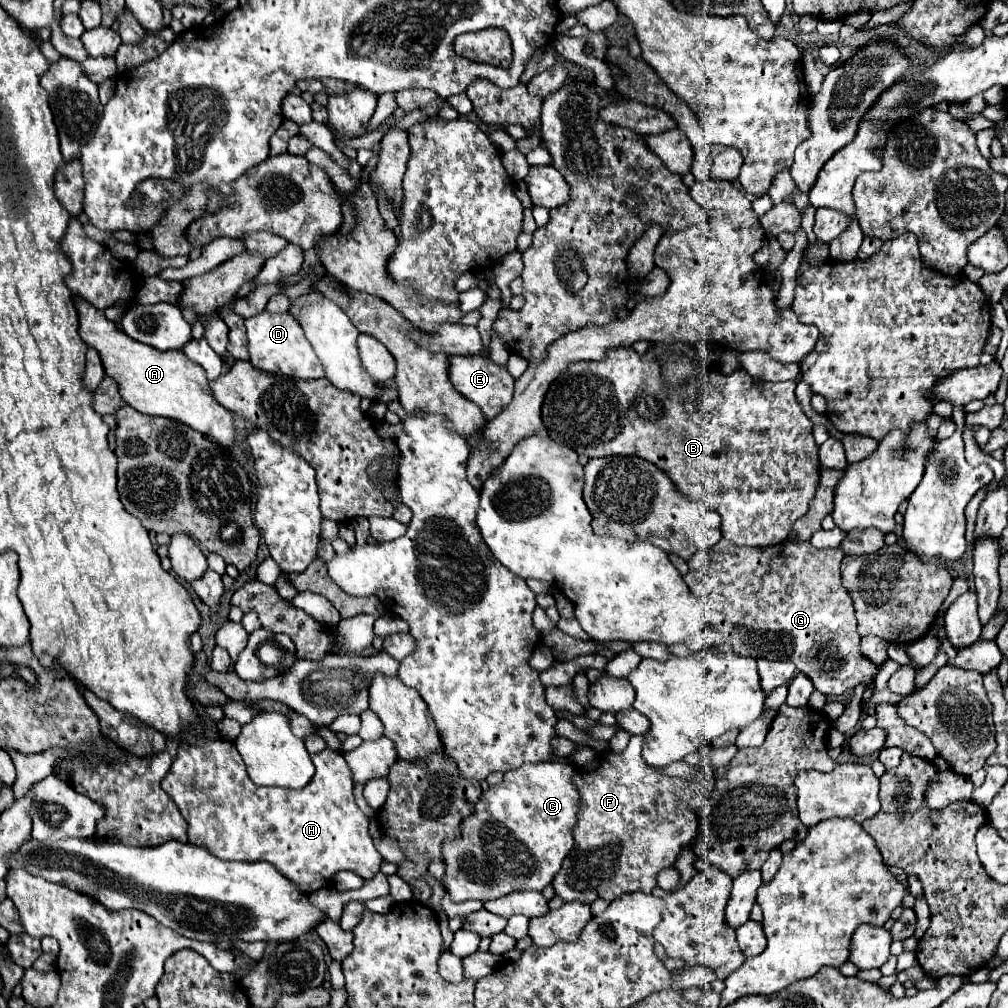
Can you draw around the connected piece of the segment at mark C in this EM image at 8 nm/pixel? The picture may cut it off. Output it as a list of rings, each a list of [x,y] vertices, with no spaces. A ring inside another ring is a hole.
[[[550,760],[550,762],[542,762],[542,764],[522,764],[522,768],[516,768],[514,772],[506,772],[504,780],[496,786],[490,786],[488,790],[482,792],[472,816],[464,818],[460,824],[460,838],[454,840],[444,840],[442,846],[442,858],[446,864],[444,876],[442,876],[442,884],[448,892],[448,896],[454,902],[466,902],[466,900],[480,900],[480,902],[488,902],[488,900],[496,900],[500,896],[512,894],[512,892],[520,892],[520,890],[542,890],[544,886],[548,886],[554,880],[554,874],[558,874],[562,860],[566,858],[566,854],[572,850],[574,846],[574,822],[578,822],[578,804],[580,804],[580,796],[578,796],[578,788],[574,788],[574,764],[568,760]]]

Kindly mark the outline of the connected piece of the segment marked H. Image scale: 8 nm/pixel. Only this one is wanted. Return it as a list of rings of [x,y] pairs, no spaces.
[[[202,740],[200,744],[182,744],[178,756],[172,762],[168,776],[162,780],[162,790],[176,802],[182,816],[188,822],[188,842],[210,850],[214,856],[230,862],[270,862],[282,876],[292,880],[300,892],[310,894],[332,884],[332,878],[340,870],[352,870],[364,880],[374,878],[384,858],[376,850],[372,836],[368,834],[368,816],[356,806],[352,796],[352,776],[346,768],[346,760],[340,752],[324,748],[312,754],[316,774],[300,788],[260,788],[256,786],[242,764],[232,740]]]

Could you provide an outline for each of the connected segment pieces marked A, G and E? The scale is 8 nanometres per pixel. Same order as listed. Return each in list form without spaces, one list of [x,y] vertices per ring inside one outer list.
[[[78,296],[74,300],[78,306],[82,340],[98,350],[102,364],[106,366],[106,374],[118,382],[120,394],[128,406],[148,416],[164,416],[178,420],[204,434],[208,440],[214,440],[216,444],[222,444],[226,448],[234,446],[234,416],[230,410],[226,410],[214,400],[214,394],[208,386],[208,378],[198,364],[190,362],[182,352],[158,352],[156,348],[130,340],[130,336],[118,330],[114,322],[104,316],[102,310],[94,308],[92,304],[86,304],[86,300]]]
[[[724,540],[722,542],[718,542],[716,546],[714,546],[714,550],[710,548],[708,550],[708,564],[702,568],[702,570],[692,570],[692,572],[688,572],[686,576],[682,576],[682,580],[684,580],[684,584],[694,592],[694,596],[698,598],[698,602],[702,604],[702,620],[704,620],[704,624],[694,632],[694,634],[690,634],[688,636],[688,640],[684,640],[684,642],[680,642],[685,644],[692,652],[698,652],[702,650],[702,648],[708,648],[710,644],[722,644],[722,642],[728,642],[730,646],[734,646],[734,652],[738,652],[738,654],[750,654],[750,656],[754,656],[754,658],[784,658],[784,660],[792,660],[796,666],[798,666],[798,670],[802,672],[802,674],[806,674],[810,680],[812,680],[812,684],[814,684],[814,688],[816,690],[820,690],[820,692],[824,692],[824,694],[830,694],[830,696],[838,696],[838,694],[844,694],[844,692],[848,692],[848,690],[852,690],[854,686],[858,686],[860,682],[866,682],[866,684],[872,684],[872,678],[874,678],[874,674],[876,674],[876,666],[872,666],[864,656],[862,656],[862,652],[860,652],[860,634],[858,634],[858,630],[856,630],[856,618],[854,618],[854,606],[852,606],[852,598],[850,598],[850,594],[846,592],[846,588],[842,586],[842,582],[840,582],[840,560],[844,558],[844,552],[840,550],[840,548],[830,548],[830,550],[818,550],[818,548],[814,548],[808,540],[804,542],[800,542],[800,540],[784,540],[782,544],[776,544],[776,546],[770,546],[770,548],[738,548],[738,546],[734,546],[734,544],[724,544]]]
[[[450,356],[450,382],[462,396],[472,400],[482,410],[488,422],[494,416],[498,416],[498,412],[502,412],[506,404],[510,404],[516,380],[510,376],[506,368],[494,364],[486,356]]]

